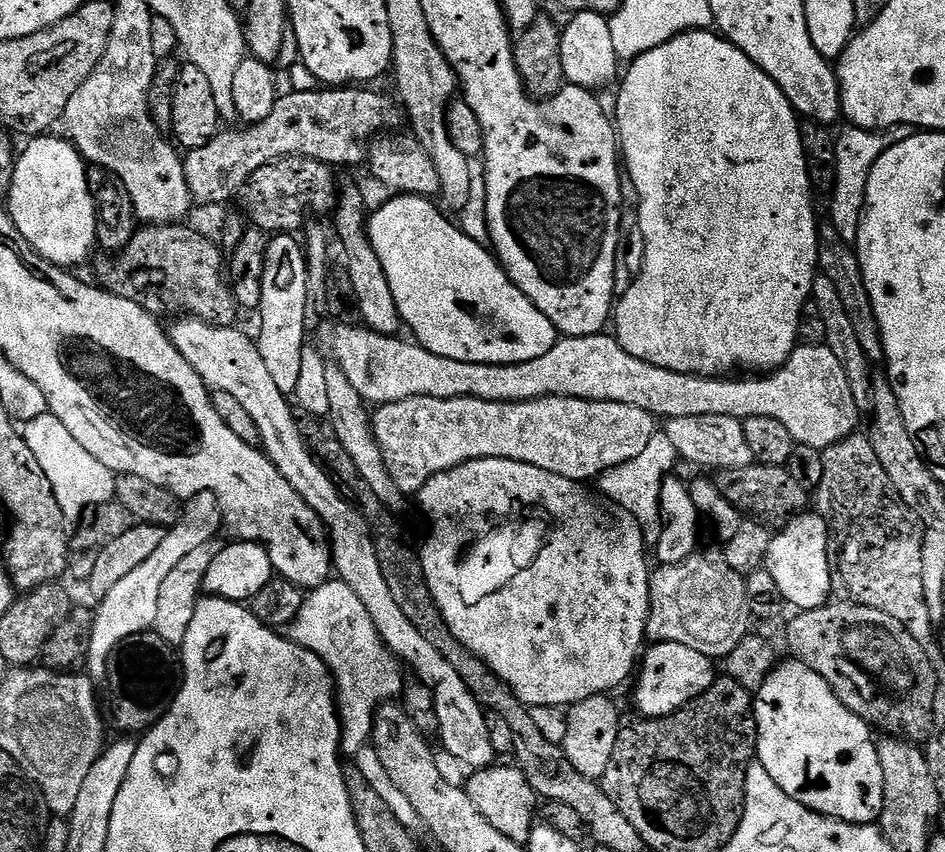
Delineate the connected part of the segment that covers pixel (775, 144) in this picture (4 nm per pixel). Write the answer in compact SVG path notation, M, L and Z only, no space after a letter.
M697 30L695 32L683 32L681 36L675 36L670 42L642 54L637 60L631 61L627 65L628 73L623 73L619 81L620 93L616 96L616 116L614 112L614 127L618 133L618 148L622 153L622 164L626 169L626 174L634 182L636 187L636 198L638 209L640 208L640 232L644 235L644 261L635 273L630 290L626 290L624 296L619 297L618 303L614 308L614 335L620 341L620 345L634 358L642 358L642 362L650 362L659 368L674 370L675 372L687 372L698 376L720 376L721 374L732 374L735 368L753 368L753 373L767 374L775 369L781 368L793 352L798 347L798 337L800 334L800 315L804 305L809 303L812 294L812 283L816 281L818 275L818 265L820 263L820 228L816 224L816 208L812 205L812 195L814 189L812 186L812 177L808 175L808 159L804 157L804 147L802 146L802 134L800 133L801 117L798 115L792 103L786 98L786 94L766 74L759 68L753 60L745 54L741 48L734 46L723 36L712 30Z

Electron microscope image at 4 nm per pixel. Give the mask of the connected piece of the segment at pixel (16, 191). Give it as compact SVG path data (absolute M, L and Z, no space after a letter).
M45 134L29 139L24 148L24 153L15 157L12 184L6 195L6 207L11 216L18 234L49 264L65 270L75 269L75 264L80 264L92 248L97 247L96 242L96 203L92 191L88 188L88 168L83 156L77 152L67 139Z

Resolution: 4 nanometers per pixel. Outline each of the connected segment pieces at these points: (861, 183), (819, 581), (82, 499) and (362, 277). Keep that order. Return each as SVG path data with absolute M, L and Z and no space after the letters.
M900 124L897 128L885 128L874 132L851 126L845 129L844 133L836 136L836 185L832 187L830 193L832 199L830 224L838 230L838 234L846 243L855 245L866 202L866 182L870 178L874 162L878 162L878 158L882 158L886 150L914 135L914 129L910 124Z
M808 510L793 516L780 530L770 542L766 567L774 577L774 582L778 582L778 590L782 590L785 601L791 607L793 604L796 610L820 608L829 603L832 580L834 584L834 568L828 565L830 533L826 521L815 511Z
M45 414L27 421L22 435L26 446L34 450L34 458L38 458L38 466L42 466L54 490L54 498L58 498L58 506L66 518L78 518L90 506L115 500L117 473L102 466L102 462L98 462L98 458L94 458L94 454L90 454L90 450L81 446L78 438L62 426L57 416Z
M348 184L339 189L338 207L335 209L336 236L344 247L343 263L350 274L350 282L354 286L354 294L358 298L356 311L363 327L383 336L396 336L402 328L400 311L394 302L394 294L390 290L390 282L386 282L386 270L382 270L382 262L378 262L378 254L374 254L372 243L368 237L368 221L364 212L364 196Z

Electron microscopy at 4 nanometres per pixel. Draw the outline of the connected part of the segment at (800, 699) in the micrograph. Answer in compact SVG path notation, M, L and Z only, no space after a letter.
M789 658L785 664L784 661L777 663L776 669L766 678L766 682L760 687L760 691L755 693L754 707L756 709L755 759L766 770L766 774L770 774L770 778L774 778L774 782L778 782L778 786L782 786L782 790L786 790L786 794L790 794L790 798L794 798L794 802L802 802L802 806L806 806L811 812L820 812L823 816L829 816L842 822L876 824L879 821L884 805L884 783L882 782L882 766L878 762L878 754L876 753L877 741L872 740L873 729L862 717L851 712L836 697L834 690L828 685L828 680L822 678L822 674L810 670L810 666L806 666L802 661L795 658Z

